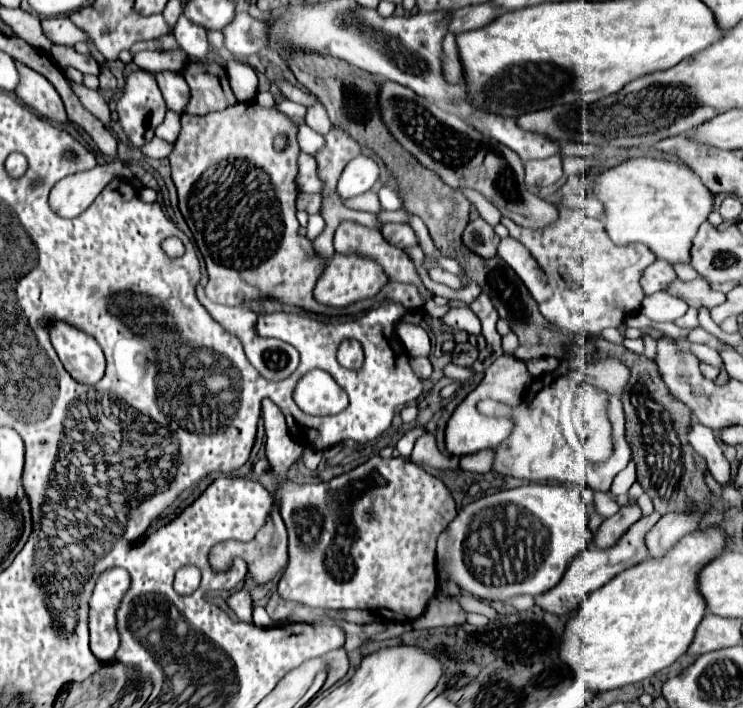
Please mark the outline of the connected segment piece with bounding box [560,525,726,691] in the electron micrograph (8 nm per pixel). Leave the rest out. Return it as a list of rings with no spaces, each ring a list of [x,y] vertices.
[[[708,525],[682,537],[664,557],[648,557],[642,563],[618,573],[612,581],[592,593],[578,613],[566,623],[560,657],[568,663],[578,681],[590,691],[610,691],[628,683],[652,677],[660,669],[672,665],[686,653],[694,639],[696,627],[706,615],[706,601],[698,591],[698,573],[726,549],[726,531],[722,525]]]

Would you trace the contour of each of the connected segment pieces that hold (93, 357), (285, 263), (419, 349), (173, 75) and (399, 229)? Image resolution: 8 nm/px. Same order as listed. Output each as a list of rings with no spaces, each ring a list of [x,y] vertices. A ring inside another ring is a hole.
[[[54,321],[50,325],[50,339],[64,369],[78,383],[96,385],[104,377],[104,353],[90,335],[68,323]]]
[[[254,101],[236,103],[224,111],[208,113],[204,117],[182,115],[182,133],[170,153],[172,181],[178,191],[180,213],[186,219],[196,245],[206,261],[210,281],[206,295],[214,303],[242,305],[248,299],[274,297],[288,305],[298,305],[316,313],[334,313],[340,309],[326,307],[314,299],[314,287],[322,277],[328,261],[314,253],[314,243],[298,233],[296,221],[296,127],[290,119],[274,107],[264,109]],[[286,135],[288,143],[284,149],[274,147],[274,139]]]
[[[402,321],[398,327],[396,327],[396,335],[400,337],[400,341],[404,343],[406,351],[412,355],[412,357],[428,357],[430,355],[430,337],[426,335],[426,331],[420,327],[420,325],[414,325],[414,323],[406,323]]]
[[[156,71],[154,73],[158,87],[166,99],[168,109],[182,113],[184,105],[188,103],[188,85],[182,77],[182,73],[178,71]]]
[[[386,223],[382,227],[382,235],[388,243],[404,249],[404,247],[412,247],[412,245],[418,245],[418,239],[412,231],[410,225],[402,225],[402,223]]]

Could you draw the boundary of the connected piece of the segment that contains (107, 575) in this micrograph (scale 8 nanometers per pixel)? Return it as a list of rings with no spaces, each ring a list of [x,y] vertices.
[[[112,567],[106,569],[94,587],[94,593],[90,597],[90,649],[96,655],[96,659],[100,659],[102,663],[108,663],[116,657],[116,649],[120,647],[120,633],[116,627],[116,609],[120,607],[124,595],[130,589],[130,575],[126,569],[122,567]]]

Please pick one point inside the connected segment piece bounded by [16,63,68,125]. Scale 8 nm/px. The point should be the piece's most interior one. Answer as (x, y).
(35, 91)

